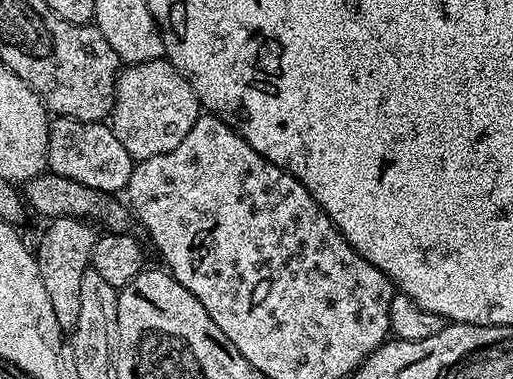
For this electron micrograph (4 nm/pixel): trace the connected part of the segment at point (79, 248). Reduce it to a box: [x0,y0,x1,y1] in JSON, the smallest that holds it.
[37,217,100,331]

